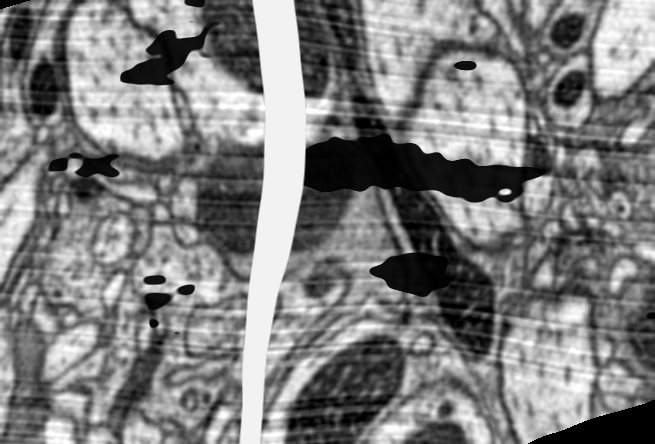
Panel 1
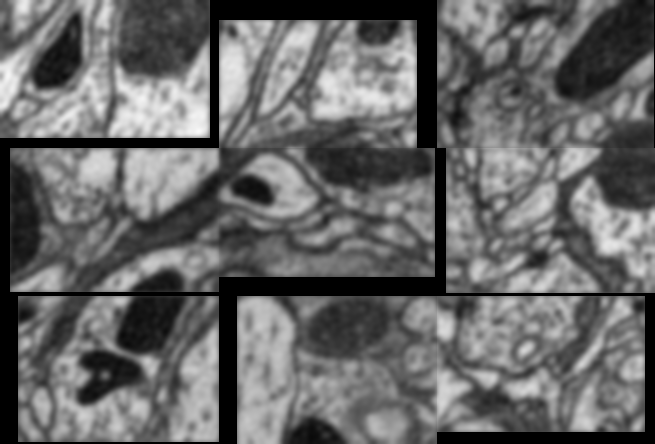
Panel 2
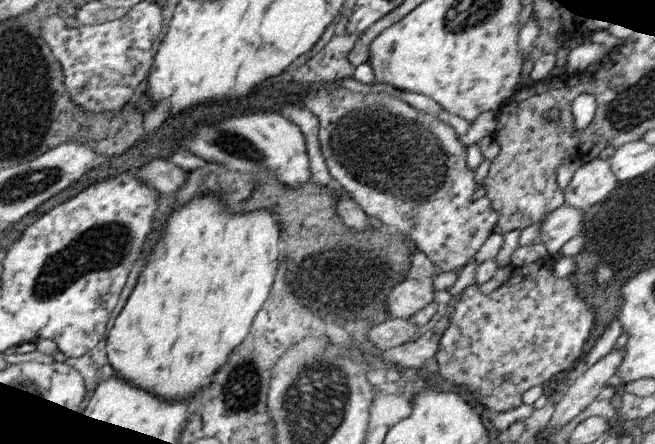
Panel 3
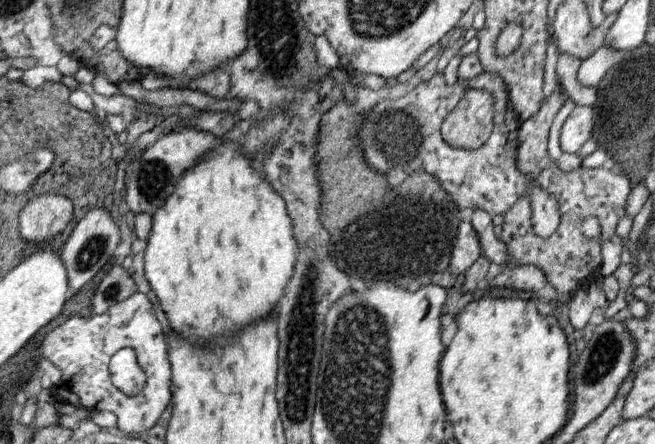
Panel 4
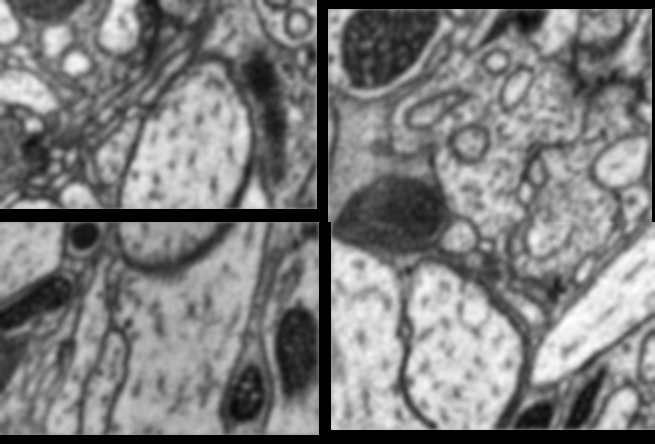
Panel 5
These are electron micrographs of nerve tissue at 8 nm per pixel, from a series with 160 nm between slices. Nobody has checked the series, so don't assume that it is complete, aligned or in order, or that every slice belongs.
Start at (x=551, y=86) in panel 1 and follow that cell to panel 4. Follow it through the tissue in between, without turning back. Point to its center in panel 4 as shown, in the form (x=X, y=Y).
(x=94, y=241)

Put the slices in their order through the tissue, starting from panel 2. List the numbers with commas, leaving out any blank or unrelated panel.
2, 3, 4, 1, 5

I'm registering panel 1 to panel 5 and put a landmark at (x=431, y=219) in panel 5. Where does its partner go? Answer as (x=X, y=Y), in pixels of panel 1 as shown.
(x=217, y=245)

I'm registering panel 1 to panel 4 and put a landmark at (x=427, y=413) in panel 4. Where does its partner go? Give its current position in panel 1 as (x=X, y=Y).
(x=149, y=13)

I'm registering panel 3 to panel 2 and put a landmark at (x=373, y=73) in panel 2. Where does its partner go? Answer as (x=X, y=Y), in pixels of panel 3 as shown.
(x=441, y=47)

